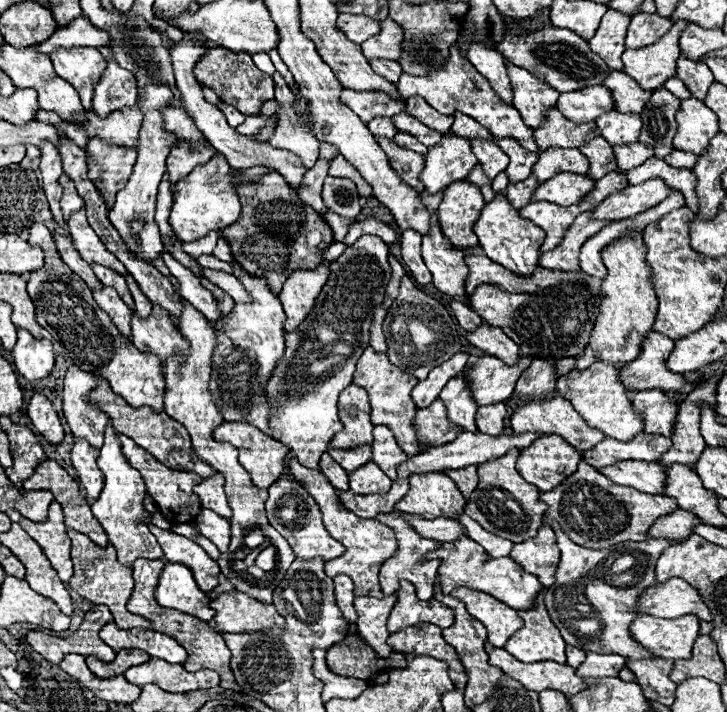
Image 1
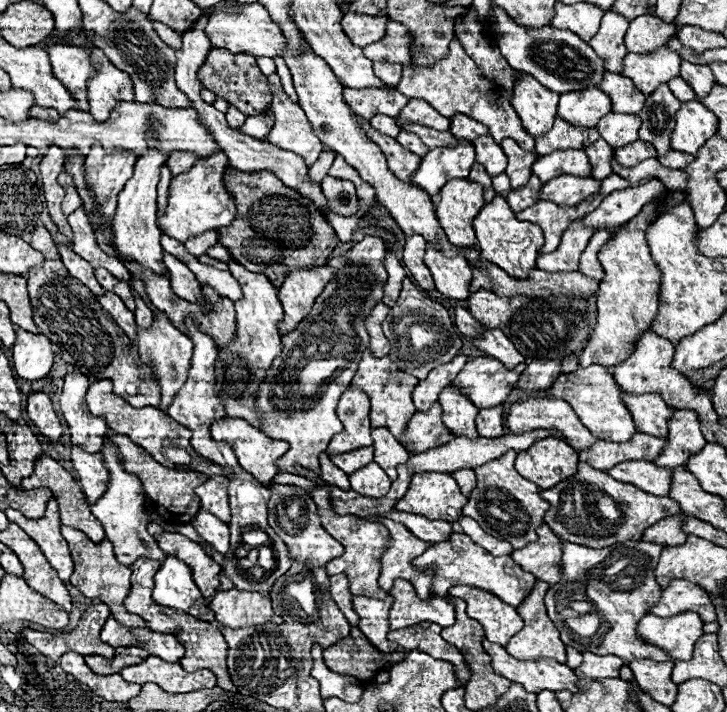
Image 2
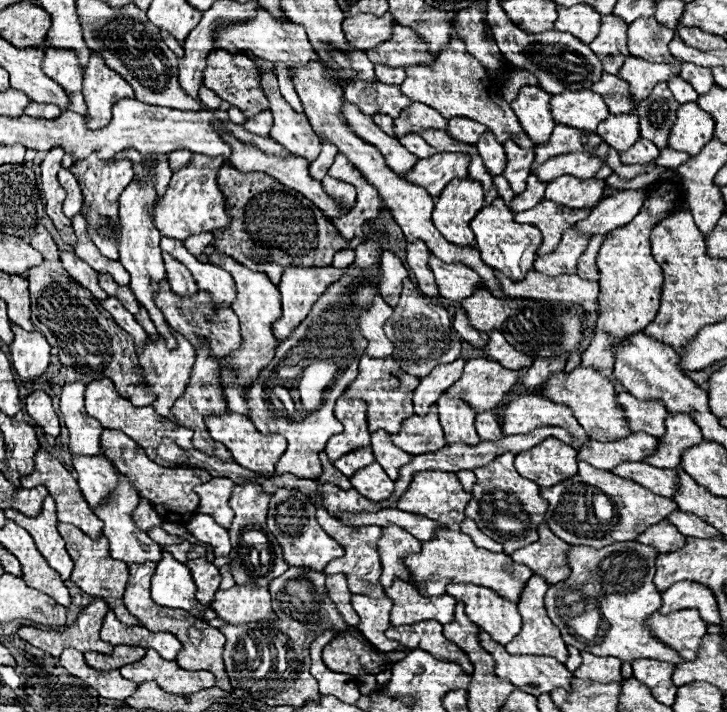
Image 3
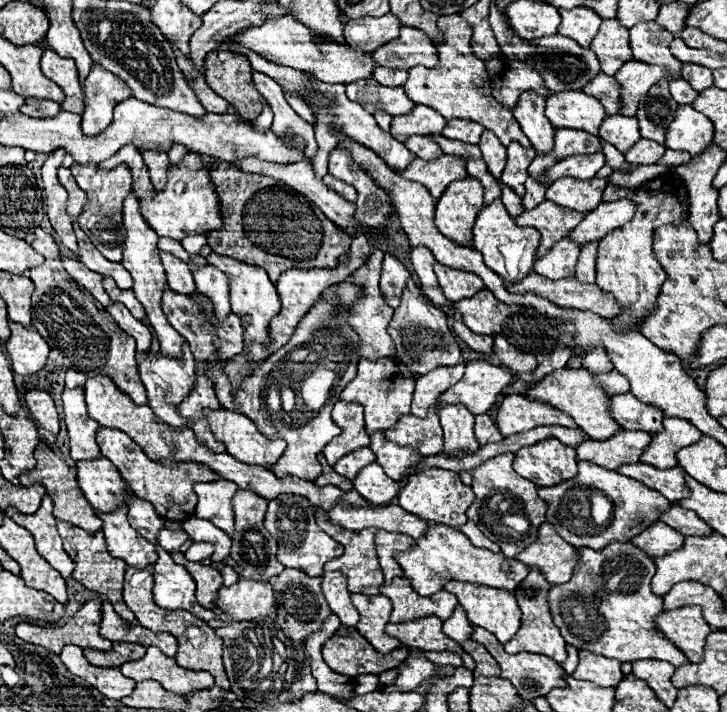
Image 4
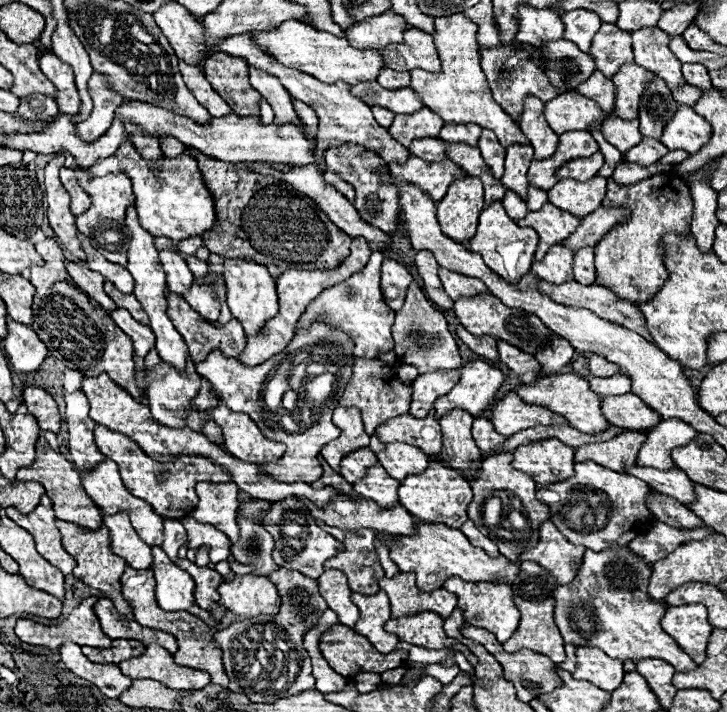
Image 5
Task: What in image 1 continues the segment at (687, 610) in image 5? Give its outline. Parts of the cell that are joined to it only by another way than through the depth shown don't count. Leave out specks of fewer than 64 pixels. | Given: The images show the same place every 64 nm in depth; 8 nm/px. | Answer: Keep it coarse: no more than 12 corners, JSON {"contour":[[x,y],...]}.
{"contour":[[694,614],[638,616],[630,634],[658,658],[686,660],[698,638]]}

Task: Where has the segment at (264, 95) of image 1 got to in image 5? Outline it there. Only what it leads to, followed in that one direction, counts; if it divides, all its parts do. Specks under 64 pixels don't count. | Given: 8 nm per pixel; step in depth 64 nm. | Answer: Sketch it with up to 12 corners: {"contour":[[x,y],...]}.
{"contour":[[210,54],[206,80],[238,116],[260,114],[248,62]]}

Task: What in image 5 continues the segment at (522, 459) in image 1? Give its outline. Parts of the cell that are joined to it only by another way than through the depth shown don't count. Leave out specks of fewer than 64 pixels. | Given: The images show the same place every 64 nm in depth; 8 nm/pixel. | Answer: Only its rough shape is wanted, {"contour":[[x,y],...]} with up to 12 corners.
{"contour":[[552,440],[514,450],[540,486],[574,476],[574,448]]}

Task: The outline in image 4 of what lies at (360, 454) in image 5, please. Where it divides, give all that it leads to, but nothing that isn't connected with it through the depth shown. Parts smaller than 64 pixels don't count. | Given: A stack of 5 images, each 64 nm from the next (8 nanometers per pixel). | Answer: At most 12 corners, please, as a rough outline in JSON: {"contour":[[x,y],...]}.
{"contour":[[370,448],[342,456],[334,464],[338,474],[354,480],[374,462]]}

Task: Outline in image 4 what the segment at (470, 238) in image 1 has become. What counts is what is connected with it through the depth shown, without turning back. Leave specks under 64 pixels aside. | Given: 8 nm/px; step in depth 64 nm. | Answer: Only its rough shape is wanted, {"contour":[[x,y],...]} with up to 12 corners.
{"contour":[[452,182],[436,202],[436,228],[472,242],[482,184]]}

